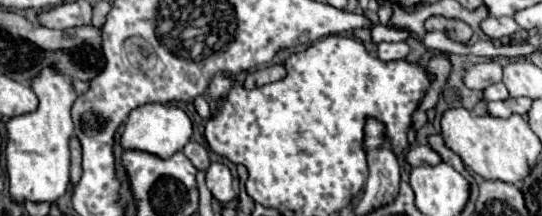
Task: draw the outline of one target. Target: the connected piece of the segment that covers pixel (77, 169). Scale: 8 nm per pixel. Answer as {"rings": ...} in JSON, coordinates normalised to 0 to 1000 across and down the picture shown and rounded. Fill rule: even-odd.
{"rings":[[[135,630],[131,639],[131,843],[142,852],[149,824],[149,667]]]}

